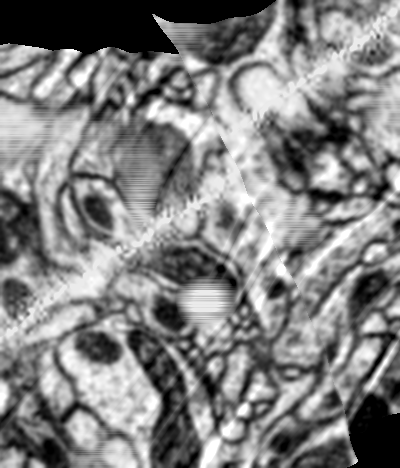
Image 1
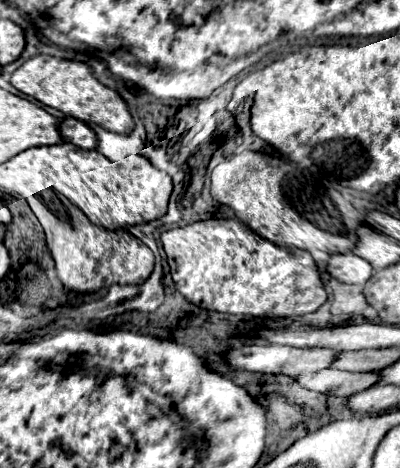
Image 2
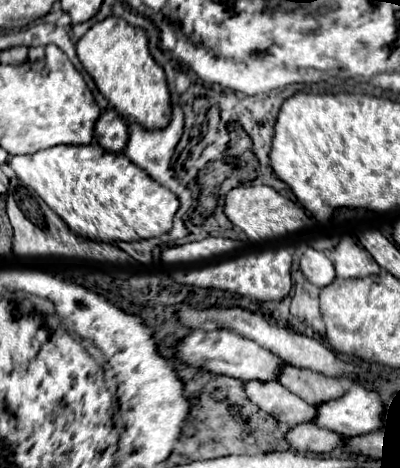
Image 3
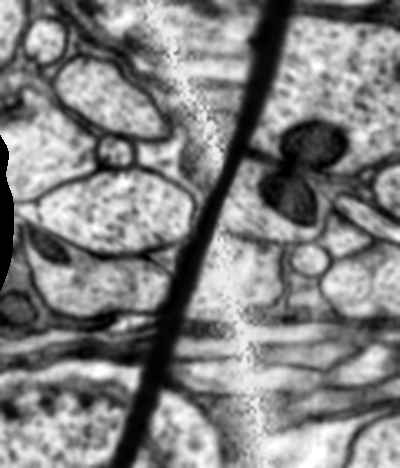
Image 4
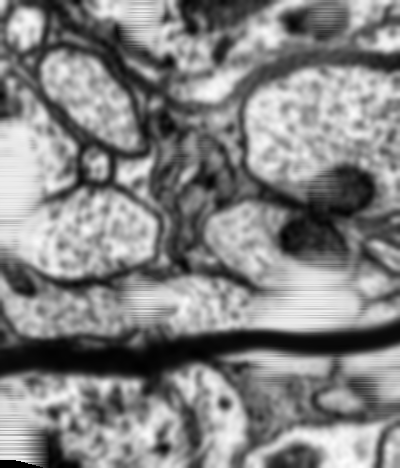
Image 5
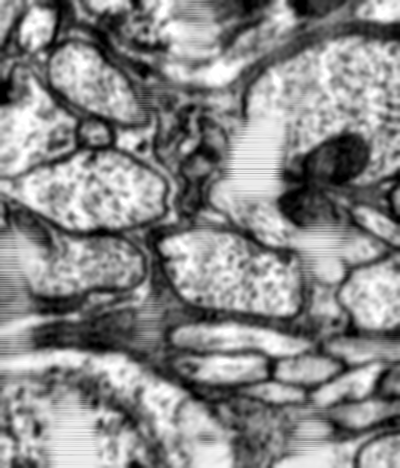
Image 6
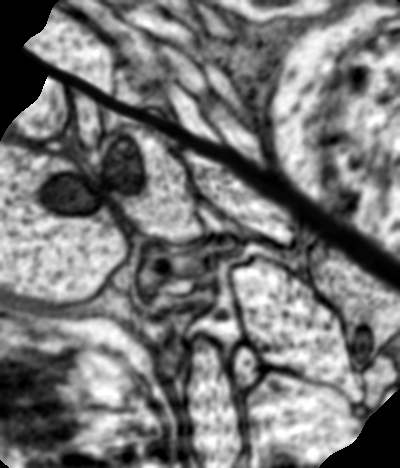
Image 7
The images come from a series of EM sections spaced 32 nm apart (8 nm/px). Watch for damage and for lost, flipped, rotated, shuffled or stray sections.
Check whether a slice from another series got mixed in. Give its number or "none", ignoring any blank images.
1

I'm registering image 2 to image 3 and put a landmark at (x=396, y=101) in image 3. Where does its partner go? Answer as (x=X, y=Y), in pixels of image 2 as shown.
(x=343, y=44)

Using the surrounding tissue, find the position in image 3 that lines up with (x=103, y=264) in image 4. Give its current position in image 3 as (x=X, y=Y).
(x=77, y=242)

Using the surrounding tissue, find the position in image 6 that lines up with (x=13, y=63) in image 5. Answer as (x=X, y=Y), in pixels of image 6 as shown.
(x=23, y=59)

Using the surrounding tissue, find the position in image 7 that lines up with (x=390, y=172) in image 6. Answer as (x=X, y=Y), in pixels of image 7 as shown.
(x=43, y=157)

